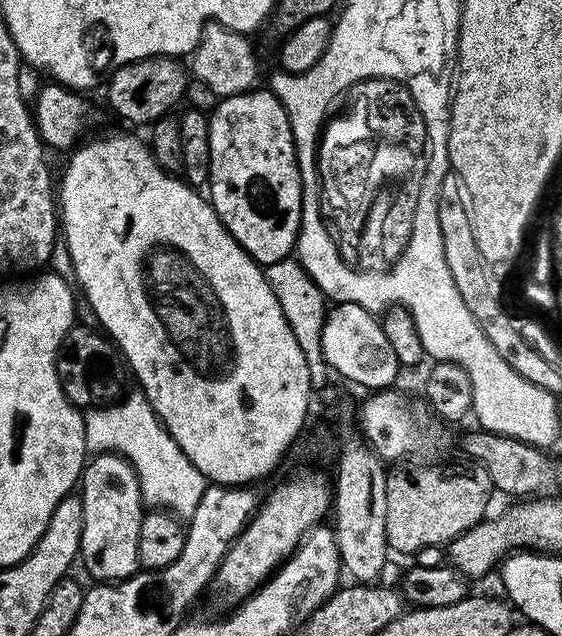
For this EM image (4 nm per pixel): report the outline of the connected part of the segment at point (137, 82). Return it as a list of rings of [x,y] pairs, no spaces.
[[[154,55],[150,59],[139,59],[133,63],[124,63],[117,68],[114,80],[110,83],[110,103],[130,123],[149,125],[161,115],[173,112],[174,106],[182,99],[186,91],[188,71],[177,58],[168,55]]]

